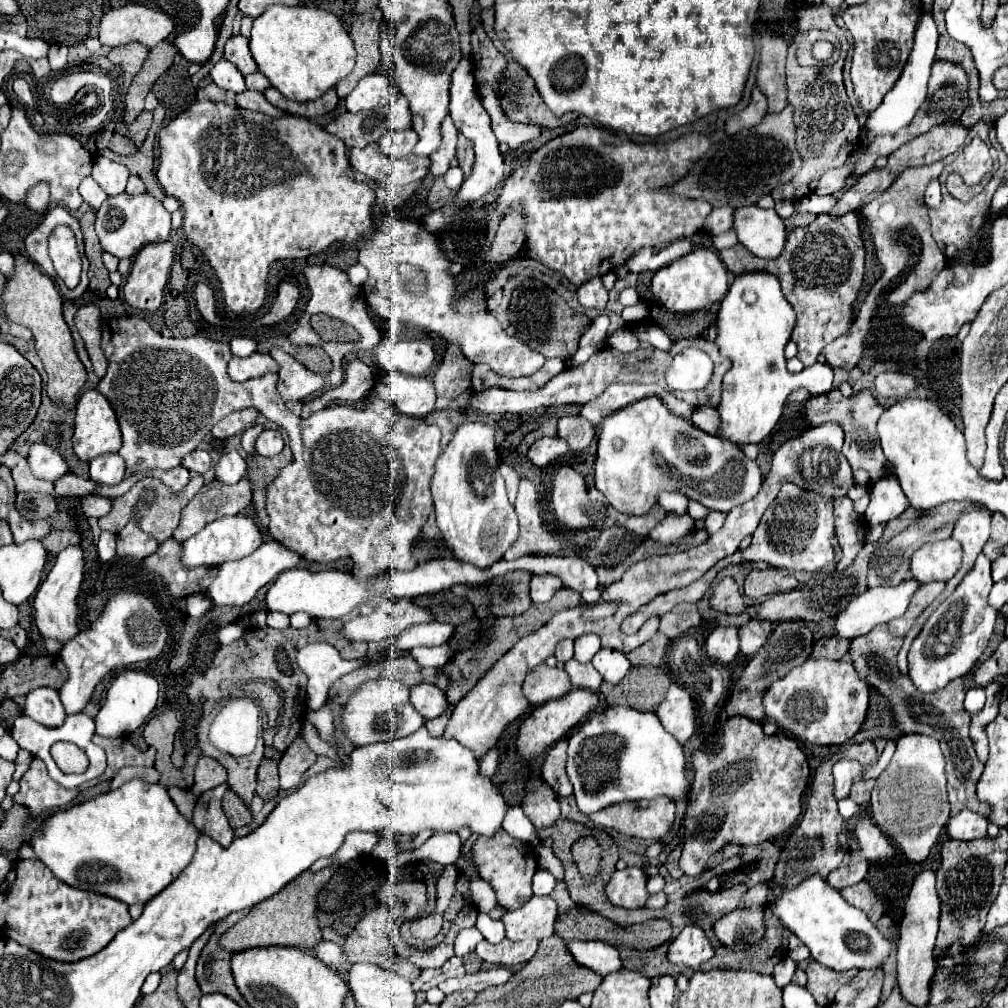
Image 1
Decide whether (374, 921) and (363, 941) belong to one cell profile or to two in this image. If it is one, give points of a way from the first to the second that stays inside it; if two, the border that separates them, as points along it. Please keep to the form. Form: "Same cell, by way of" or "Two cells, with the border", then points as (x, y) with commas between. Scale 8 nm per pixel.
Same cell, by way of (369, 933), (367, 943)

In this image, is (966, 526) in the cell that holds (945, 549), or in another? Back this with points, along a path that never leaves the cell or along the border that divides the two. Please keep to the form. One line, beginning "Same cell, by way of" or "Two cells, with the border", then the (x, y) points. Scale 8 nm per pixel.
Two cells, with the border (946, 583), (948, 582), (948, 580), (951, 580), (958, 573), (958, 570), (961, 568), (963, 562), (963, 548), (955, 538), (951, 537)

